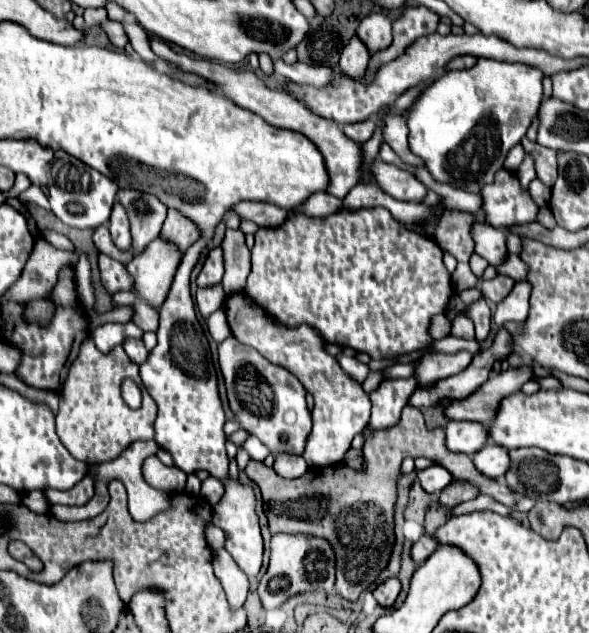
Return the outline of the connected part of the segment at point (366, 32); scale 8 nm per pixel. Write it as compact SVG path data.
M372 12L372 14L364 16L356 34L360 36L360 40L364 40L370 54L374 54L382 48L388 48L388 44L392 40L392 22L386 14Z

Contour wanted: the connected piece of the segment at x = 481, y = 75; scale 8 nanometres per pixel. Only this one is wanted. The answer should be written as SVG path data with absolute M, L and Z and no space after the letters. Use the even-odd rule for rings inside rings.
M478 58L476 66L468 70L446 72L420 94L418 102L408 112L410 150L424 160L426 168L438 182L476 194L482 184L490 184L490 180L494 180L494 172L502 168L508 150L526 134L534 112L538 112L538 104L542 102L542 78L542 70L534 66L494 58ZM512 112L518 112L522 118L518 126L510 124Z

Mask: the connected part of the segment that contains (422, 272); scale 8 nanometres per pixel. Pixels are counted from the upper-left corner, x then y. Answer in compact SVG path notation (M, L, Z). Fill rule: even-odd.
M344 208L344 210L338 210L330 216L326 216L326 218L310 218L310 216L304 216L296 210L290 210L290 216L282 226L260 228L256 232L256 244L252 248L252 272L248 276L244 292L248 292L248 296L252 300L256 300L256 304L266 308L280 322L290 324L290 326L298 326L298 324L306 322L306 324L314 326L328 342L336 342L336 344L342 344L346 348L356 348L360 352L370 354L374 360L378 360L384 356L394 358L402 352L412 352L412 350L418 350L420 346L426 346L430 342L428 322L434 314L446 312L446 306L450 302L450 296L454 294L454 288L450 284L450 274L446 272L446 268L442 264L442 250L438 248L438 244L432 238L420 236L418 232L402 226L400 222L396 222L390 216L390 212L386 212L386 208L362 208L362 210L346 210Z

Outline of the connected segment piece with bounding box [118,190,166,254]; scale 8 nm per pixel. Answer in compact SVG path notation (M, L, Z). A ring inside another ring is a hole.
M120 190L118 200L126 208L132 226L132 250L138 254L154 236L160 234L166 220L166 206L154 196L138 190Z

